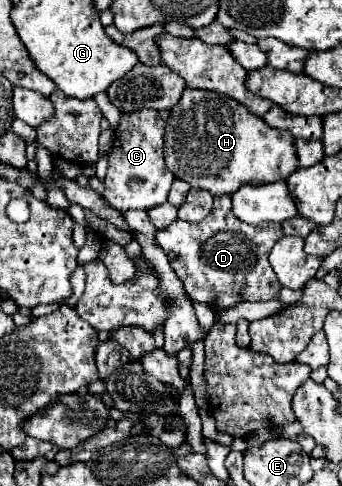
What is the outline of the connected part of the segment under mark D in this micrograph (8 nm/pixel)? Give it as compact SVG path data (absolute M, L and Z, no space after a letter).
M216 196L211 212L207 214L207 218L203 222L193 224L193 222L185 222L185 220L175 220L171 226L155 232L155 242L167 254L169 264L175 270L175 274L179 276L179 280L183 282L189 298L195 302L201 302L205 306L215 304L215 308L211 308L211 310L215 314L219 314L221 310L227 310L241 302L267 302L267 300L275 300L279 296L281 284L277 282L277 276L273 274L273 268L269 264L269 252L281 236L283 236L281 224L273 226L273 224L265 222L261 226L249 226L233 216L229 196Z

